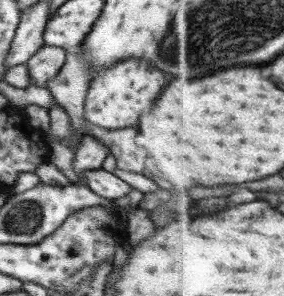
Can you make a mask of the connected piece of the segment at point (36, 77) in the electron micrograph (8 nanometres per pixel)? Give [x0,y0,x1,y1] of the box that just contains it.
[25,45,68,88]

